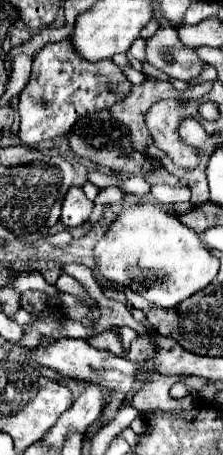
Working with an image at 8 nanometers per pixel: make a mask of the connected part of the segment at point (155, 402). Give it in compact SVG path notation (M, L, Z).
M151 359L146 360L148 371L150 371L150 379L144 385L144 389L140 393L136 393L136 397L132 399L132 405L140 411L154 411L154 409L190 409L194 405L194 397L184 397L184 399L172 399L170 397L170 387L186 375L165 376L158 372Z

